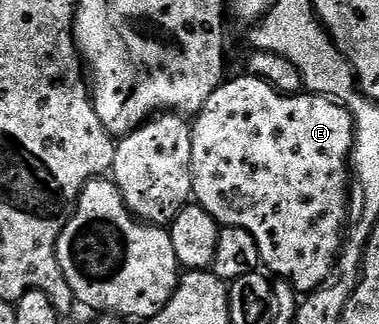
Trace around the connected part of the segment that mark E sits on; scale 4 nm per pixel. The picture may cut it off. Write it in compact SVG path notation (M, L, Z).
M251 76L243 77L229 77L221 82L191 123L192 198L215 222L219 222L221 227L246 228L246 232L250 232L250 236L254 236L258 244L263 269L269 275L289 282L292 289L297 292L311 292L331 279L336 269L336 259L340 257L340 247L344 240L344 231L350 213L350 159L352 146L356 142L356 122L352 119L352 113L348 111L347 106L329 95L307 92L281 94L269 82Z

